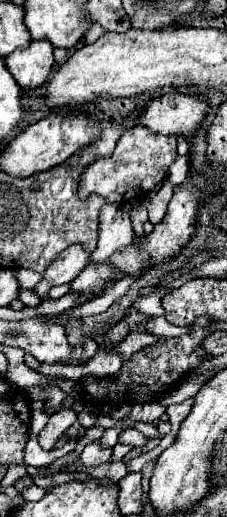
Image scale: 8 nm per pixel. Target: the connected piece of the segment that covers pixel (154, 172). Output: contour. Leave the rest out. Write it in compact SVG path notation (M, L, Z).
M141 125L125 131L109 159L97 159L87 165L81 175L79 197L85 201L89 195L101 195L105 203L135 203L145 199L167 175L169 165L177 159L177 139L171 135L149 135Z

